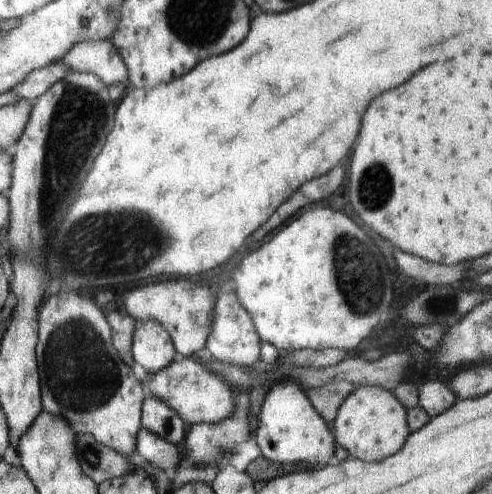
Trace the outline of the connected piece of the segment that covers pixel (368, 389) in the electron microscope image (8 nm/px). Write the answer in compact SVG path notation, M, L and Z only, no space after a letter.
M359 386L341 402L334 419L334 440L358 460L380 462L396 454L411 433L404 408L393 391L378 386Z

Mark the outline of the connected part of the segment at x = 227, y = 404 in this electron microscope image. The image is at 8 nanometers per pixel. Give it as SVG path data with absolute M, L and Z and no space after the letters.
M192 358L172 361L166 368L152 374L148 386L150 396L168 404L186 424L216 424L228 418L236 408L235 388Z

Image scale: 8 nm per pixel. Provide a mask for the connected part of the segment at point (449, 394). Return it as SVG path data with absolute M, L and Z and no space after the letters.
M428 381L419 388L419 405L430 418L446 412L457 400L448 383Z

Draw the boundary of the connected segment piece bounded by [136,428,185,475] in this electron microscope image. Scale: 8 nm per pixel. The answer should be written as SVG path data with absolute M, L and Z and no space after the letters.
M140 429L136 438L136 451L154 466L172 475L181 465L185 465L178 453L178 447L166 439L156 436L150 430Z

